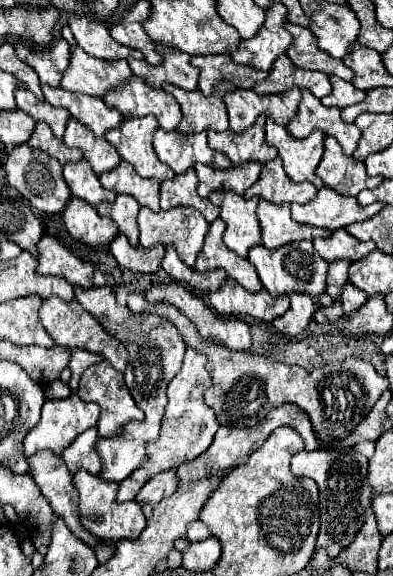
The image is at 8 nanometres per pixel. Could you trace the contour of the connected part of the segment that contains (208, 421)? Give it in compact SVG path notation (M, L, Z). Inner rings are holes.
M188 349L184 355L184 363L180 373L168 383L166 395L168 395L168 405L166 405L166 413L162 419L162 429L160 429L160 437L154 443L148 443L148 459L124 481L120 481L120 489L118 489L118 501L132 501L136 497L136 493L142 489L142 485L166 471L166 469L174 469L182 463L194 461L196 457L200 457L212 443L216 429L220 427L214 411L210 411L210 407L204 405L204 391L210 387L210 373L206 369L206 355L196 353L194 349Z

